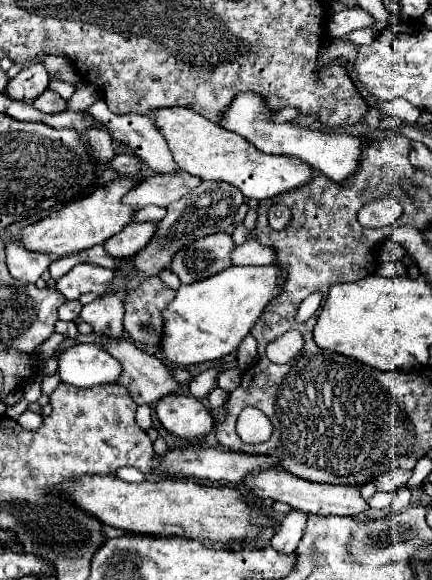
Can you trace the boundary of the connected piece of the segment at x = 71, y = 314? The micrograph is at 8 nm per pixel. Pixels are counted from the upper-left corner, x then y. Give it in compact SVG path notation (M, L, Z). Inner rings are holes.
M79 300L63 303L61 309L59 309L59 319L63 321L74 321L75 317L79 316L82 307Z

